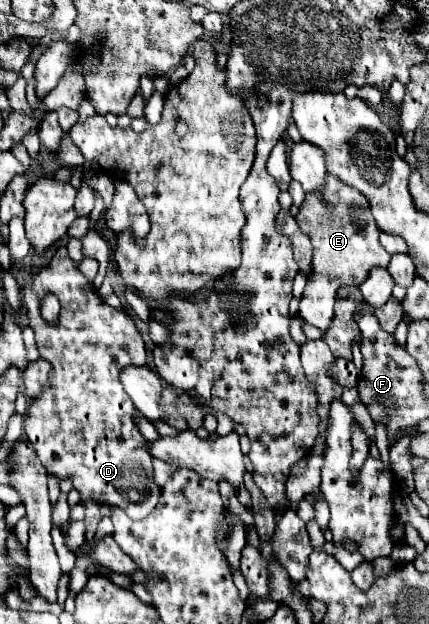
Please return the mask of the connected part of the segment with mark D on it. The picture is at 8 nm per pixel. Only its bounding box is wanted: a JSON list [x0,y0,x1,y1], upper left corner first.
[20,246,160,520]

